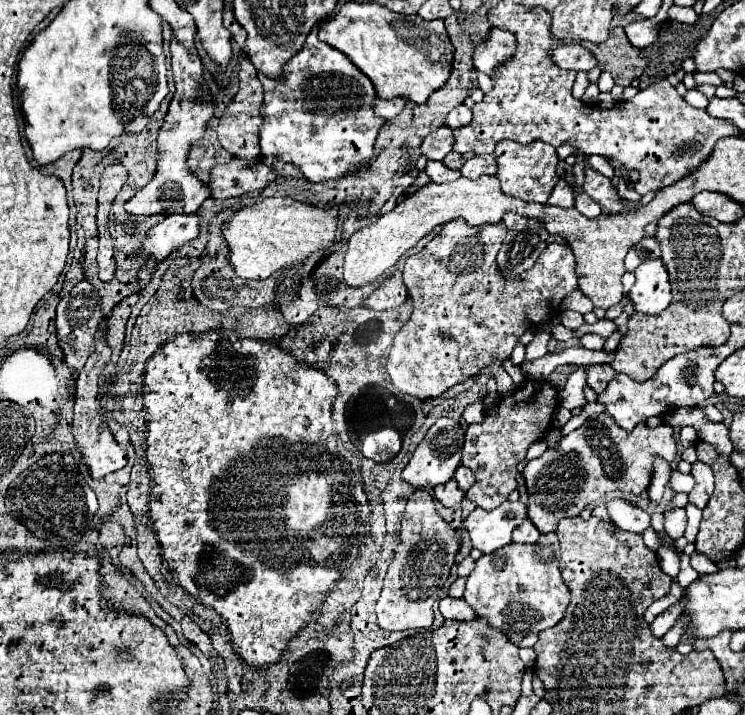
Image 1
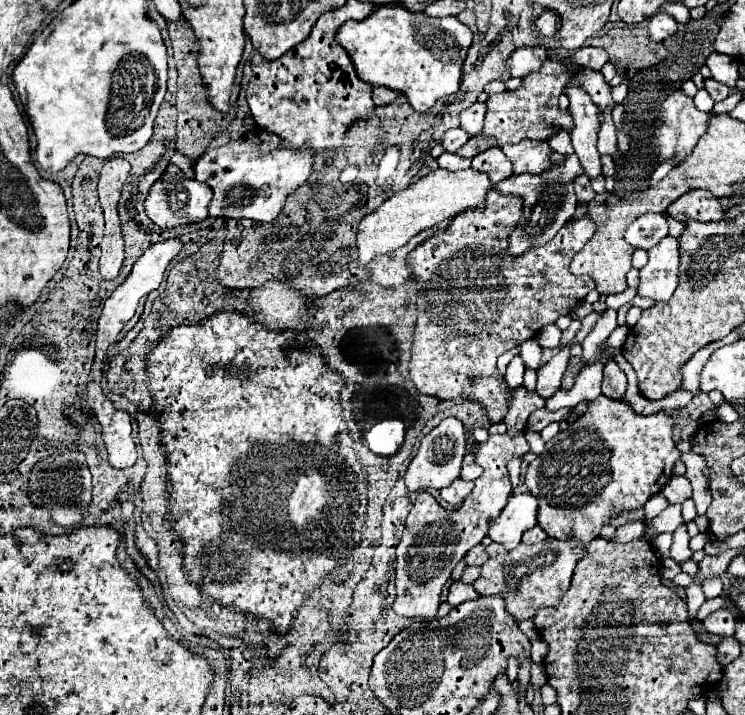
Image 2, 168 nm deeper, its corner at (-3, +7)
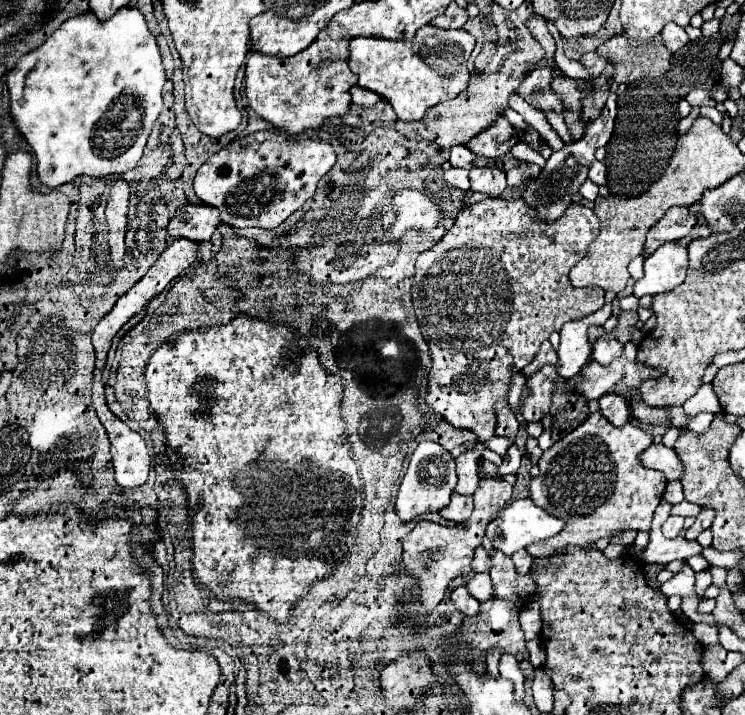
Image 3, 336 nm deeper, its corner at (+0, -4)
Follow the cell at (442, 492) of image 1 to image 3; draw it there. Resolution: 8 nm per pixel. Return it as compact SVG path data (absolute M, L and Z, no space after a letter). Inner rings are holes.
M452 494L452 500L448 506L440 510L440 516L450 520L450 522L464 522L472 514L472 496L462 496L462 494Z

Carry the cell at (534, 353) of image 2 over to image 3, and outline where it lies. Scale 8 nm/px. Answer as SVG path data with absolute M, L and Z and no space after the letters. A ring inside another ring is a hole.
M518 372L514 378L512 378L512 384L510 384L510 408L512 410L518 410L520 408L520 400L522 400L522 392L524 392L524 386L526 386L526 376L522 372Z

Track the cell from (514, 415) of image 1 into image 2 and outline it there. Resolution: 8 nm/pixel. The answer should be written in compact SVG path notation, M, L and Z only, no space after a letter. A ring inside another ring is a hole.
M523 431L517 437L509 437L507 433L489 437L487 443L477 447L477 455L475 455L477 465L483 467L483 475L479 479L475 479L475 489L471 491L471 495L465 499L465 503L457 511L449 511L447 519L443 519L443 515L441 515L441 521L439 521L439 513L409 513L405 531L403 531L403 539L397 545L397 575L395 575L397 601L393 605L393 611L397 615L435 619L437 609L439 609L439 597L441 597L443 585L451 577L451 571L455 569L455 565L465 557L465 553L471 547L475 547L477 543L483 541L483 537L487 535L487 529L489 529L489 519L497 517L497 513L501 513L501 509L507 505L507 499L511 495L507 463L515 457L523 457L525 453L529 453L529 443L525 441Z

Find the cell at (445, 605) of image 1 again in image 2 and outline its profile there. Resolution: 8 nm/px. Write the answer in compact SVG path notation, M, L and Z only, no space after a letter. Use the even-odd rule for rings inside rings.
M455 581L449 589L449 605L451 607L471 601L471 599L477 599L477 597L479 597L479 593L473 589L473 585L467 585L463 581Z

